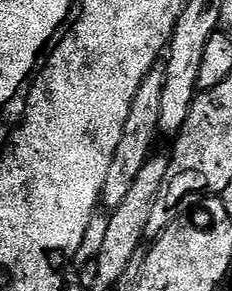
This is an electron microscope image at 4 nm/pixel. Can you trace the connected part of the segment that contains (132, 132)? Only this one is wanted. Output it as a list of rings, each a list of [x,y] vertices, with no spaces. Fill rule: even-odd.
[[[159,63],[153,65],[144,75],[144,83],[140,83],[140,91],[136,91],[136,99],[128,107],[128,119],[124,123],[124,131],[120,135],[120,143],[116,146],[112,164],[108,166],[108,175],[104,175],[102,184],[101,204],[107,210],[120,207],[120,202],[128,196],[128,190],[132,188],[136,178],[140,176],[140,170],[144,163],[155,152],[154,144],[160,140],[158,128],[160,127],[160,110],[164,107],[164,79],[166,78],[166,66]]]

